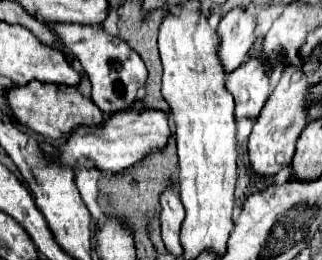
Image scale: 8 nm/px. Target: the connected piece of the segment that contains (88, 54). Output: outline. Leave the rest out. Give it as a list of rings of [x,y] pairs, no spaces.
[[[53,23],[51,31],[57,35],[57,41],[81,63],[85,75],[93,85],[91,99],[95,101],[95,105],[99,105],[101,111],[105,111],[107,115],[115,115],[119,111],[131,109],[139,101],[137,93],[147,83],[147,69],[141,57],[123,39],[105,33],[97,25]]]

